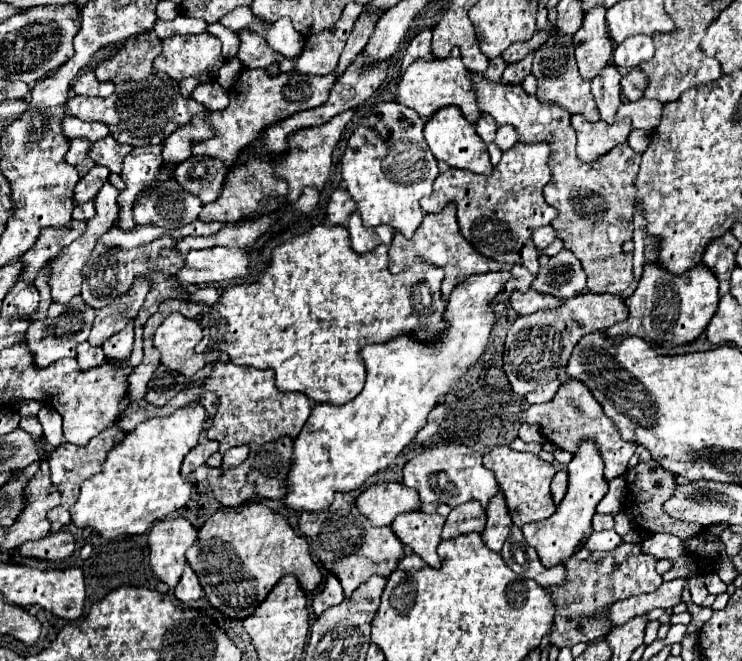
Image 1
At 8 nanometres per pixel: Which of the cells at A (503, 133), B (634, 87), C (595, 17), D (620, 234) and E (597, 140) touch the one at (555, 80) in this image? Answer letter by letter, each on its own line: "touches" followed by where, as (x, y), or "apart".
A: apart
B: apart
C: touches (576, 62)
D: touches (553, 103)
E: touches (585, 118)

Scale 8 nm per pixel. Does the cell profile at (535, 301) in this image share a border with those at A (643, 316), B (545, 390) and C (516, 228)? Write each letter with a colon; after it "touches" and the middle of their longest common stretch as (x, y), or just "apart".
A: apart
B: apart
C: apart

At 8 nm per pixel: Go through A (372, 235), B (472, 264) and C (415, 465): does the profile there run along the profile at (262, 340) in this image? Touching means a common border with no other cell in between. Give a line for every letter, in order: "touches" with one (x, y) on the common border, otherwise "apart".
A: touches (352, 247)
B: touches (412, 265)
C: apart

